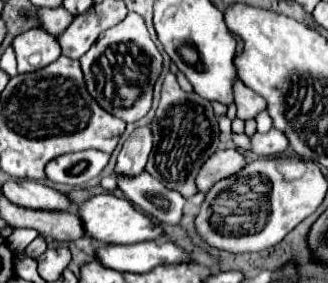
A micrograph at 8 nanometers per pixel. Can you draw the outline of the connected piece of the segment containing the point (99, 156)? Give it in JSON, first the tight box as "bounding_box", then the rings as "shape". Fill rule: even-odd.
{"bounding_box":[45,150,109,186],"shape":[[[83,150],[83,152],[73,152],[53,158],[47,164],[45,174],[51,182],[81,186],[91,178],[99,176],[107,166],[107,162],[109,162],[109,154],[103,154],[99,150]]]}

